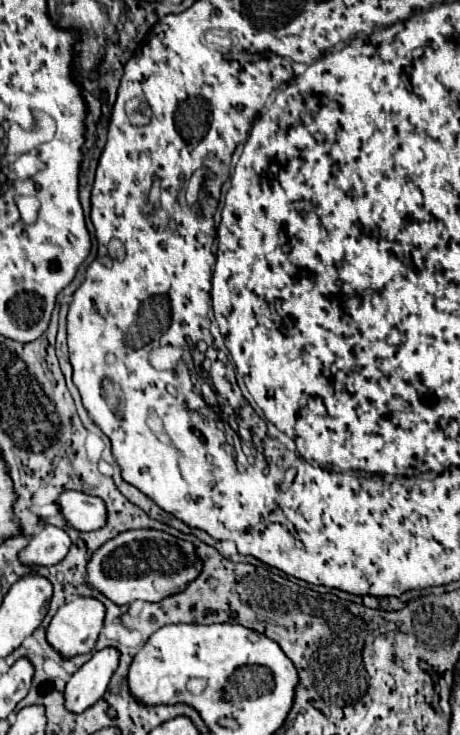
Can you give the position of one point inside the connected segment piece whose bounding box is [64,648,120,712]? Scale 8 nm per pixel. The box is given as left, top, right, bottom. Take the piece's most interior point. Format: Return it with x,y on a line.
87,686

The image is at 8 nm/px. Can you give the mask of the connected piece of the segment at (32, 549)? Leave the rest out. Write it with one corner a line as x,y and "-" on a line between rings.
46,524
40,534
36,534
30,544
20,552
20,560
24,564
42,564
52,566
58,564
70,550
70,536
52,524

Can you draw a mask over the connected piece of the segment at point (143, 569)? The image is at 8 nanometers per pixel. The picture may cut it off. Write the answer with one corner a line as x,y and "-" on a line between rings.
128,530
108,540
94,552
88,564
88,584
100,590
104,596
108,596
116,604
130,604
134,600
158,602
158,600
164,600
166,596
182,592
192,580
198,578
200,572
202,572
202,560
196,554
196,548
190,540
174,538
168,532
160,532
160,530

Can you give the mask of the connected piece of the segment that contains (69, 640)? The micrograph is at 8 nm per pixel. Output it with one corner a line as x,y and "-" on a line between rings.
78,596
58,608
46,630
46,638
64,658
92,652
104,624
104,616
106,608
100,600

